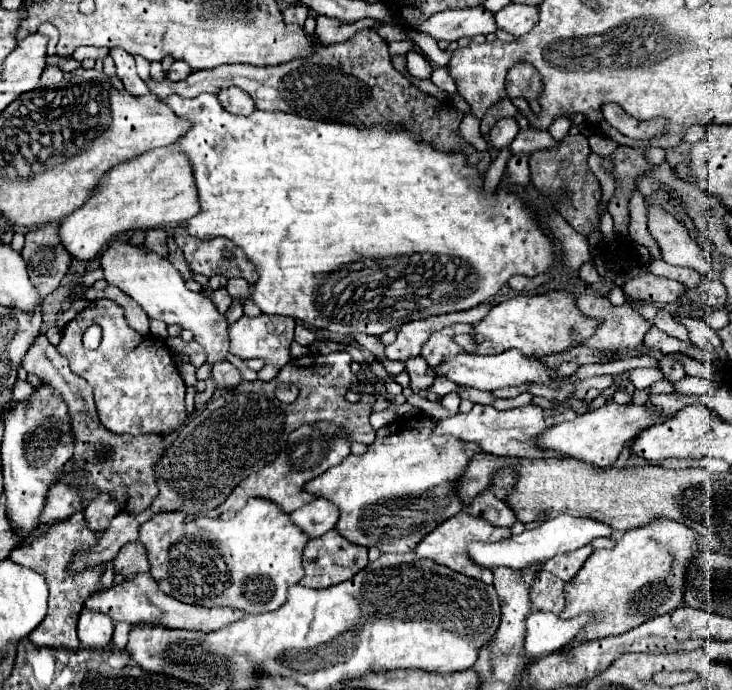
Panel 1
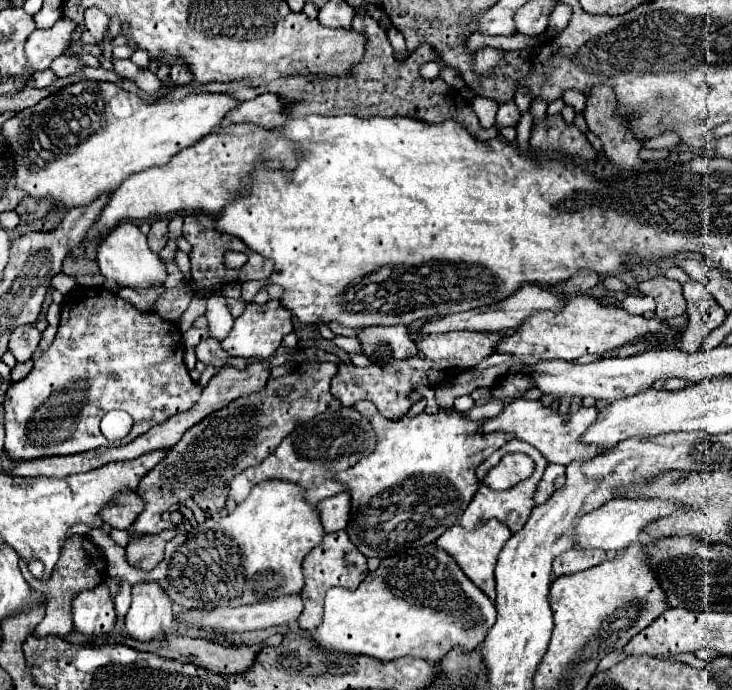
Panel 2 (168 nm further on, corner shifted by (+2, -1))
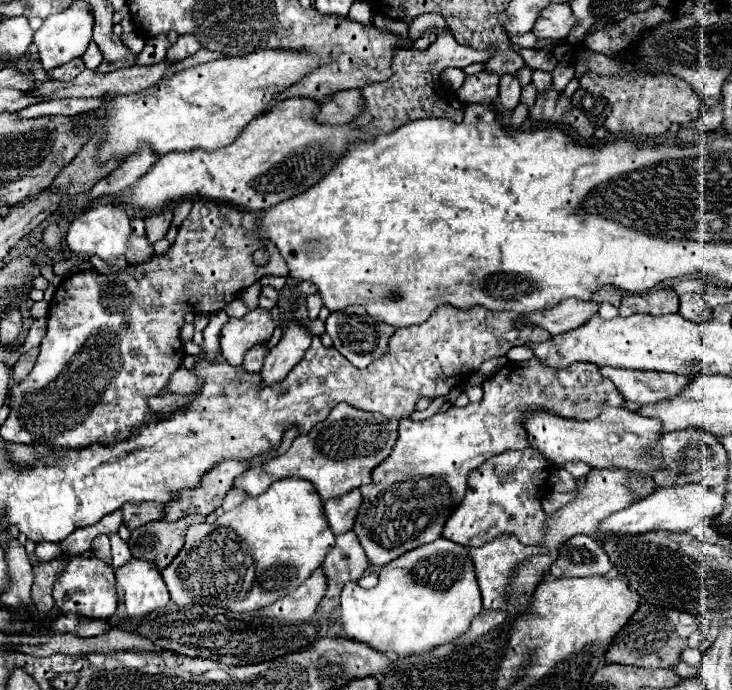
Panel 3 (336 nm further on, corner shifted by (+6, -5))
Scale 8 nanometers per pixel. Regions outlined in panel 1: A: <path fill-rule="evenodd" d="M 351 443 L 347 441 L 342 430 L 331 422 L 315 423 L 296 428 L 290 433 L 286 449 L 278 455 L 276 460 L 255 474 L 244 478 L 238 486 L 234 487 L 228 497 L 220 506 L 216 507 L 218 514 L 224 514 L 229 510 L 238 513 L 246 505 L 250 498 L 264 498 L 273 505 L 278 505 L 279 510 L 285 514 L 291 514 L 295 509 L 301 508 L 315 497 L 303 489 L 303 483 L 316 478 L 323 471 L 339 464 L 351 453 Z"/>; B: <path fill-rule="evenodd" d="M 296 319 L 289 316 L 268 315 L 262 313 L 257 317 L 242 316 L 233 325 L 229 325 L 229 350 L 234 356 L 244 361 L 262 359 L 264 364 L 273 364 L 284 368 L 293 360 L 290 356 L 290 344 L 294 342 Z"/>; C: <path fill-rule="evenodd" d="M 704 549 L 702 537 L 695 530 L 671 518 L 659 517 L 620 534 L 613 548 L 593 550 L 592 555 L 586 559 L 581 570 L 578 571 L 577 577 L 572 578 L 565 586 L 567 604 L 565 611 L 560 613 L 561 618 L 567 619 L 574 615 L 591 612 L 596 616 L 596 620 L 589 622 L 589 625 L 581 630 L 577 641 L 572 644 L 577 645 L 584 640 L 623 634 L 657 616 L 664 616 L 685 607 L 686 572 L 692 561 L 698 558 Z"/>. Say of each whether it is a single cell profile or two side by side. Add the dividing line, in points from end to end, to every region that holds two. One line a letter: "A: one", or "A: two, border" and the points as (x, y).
A: one
B: one
C: one

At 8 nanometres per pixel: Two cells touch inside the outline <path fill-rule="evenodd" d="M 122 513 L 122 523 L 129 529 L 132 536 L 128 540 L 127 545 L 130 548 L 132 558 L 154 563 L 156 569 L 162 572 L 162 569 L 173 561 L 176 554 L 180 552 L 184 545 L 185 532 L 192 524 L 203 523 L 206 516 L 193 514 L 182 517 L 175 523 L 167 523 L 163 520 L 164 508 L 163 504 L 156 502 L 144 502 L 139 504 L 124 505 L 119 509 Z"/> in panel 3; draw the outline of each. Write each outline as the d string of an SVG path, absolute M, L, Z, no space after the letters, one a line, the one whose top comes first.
M156 502L127 503L119 511L122 513L122 523L130 532L137 527L145 525L145 523L163 520L164 515L163 504Z
M193 514L175 523L157 520L137 527L131 531L132 536L127 542L132 558L150 561L162 572L184 545L187 528L205 521L206 516Z

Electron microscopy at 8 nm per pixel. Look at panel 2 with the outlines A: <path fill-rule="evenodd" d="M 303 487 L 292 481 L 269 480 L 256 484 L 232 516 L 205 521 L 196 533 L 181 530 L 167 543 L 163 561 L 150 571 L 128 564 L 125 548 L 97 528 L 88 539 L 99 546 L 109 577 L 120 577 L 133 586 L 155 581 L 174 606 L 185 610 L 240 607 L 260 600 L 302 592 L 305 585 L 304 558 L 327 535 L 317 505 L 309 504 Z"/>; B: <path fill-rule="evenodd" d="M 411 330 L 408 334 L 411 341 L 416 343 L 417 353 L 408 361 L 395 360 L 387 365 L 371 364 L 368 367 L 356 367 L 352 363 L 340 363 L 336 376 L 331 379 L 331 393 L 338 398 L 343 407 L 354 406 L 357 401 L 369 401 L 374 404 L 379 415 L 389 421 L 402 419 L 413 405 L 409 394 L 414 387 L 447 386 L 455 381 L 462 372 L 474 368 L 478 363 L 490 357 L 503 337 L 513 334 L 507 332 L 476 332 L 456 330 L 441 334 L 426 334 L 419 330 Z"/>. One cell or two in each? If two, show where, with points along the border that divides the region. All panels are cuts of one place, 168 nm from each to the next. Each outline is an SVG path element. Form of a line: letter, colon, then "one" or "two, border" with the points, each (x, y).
A: one
B: one

